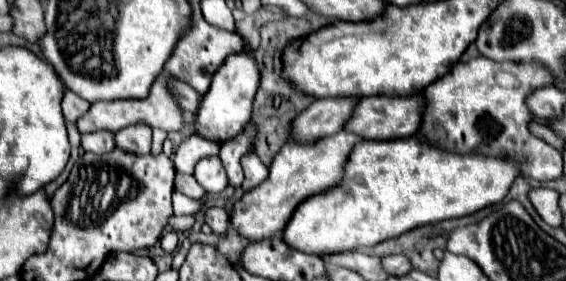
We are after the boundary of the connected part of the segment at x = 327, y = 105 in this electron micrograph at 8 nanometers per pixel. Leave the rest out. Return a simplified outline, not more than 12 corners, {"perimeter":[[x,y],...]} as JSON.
{"perimeter":[[322,98],[292,124],[312,144],[342,130],[360,98]]}

